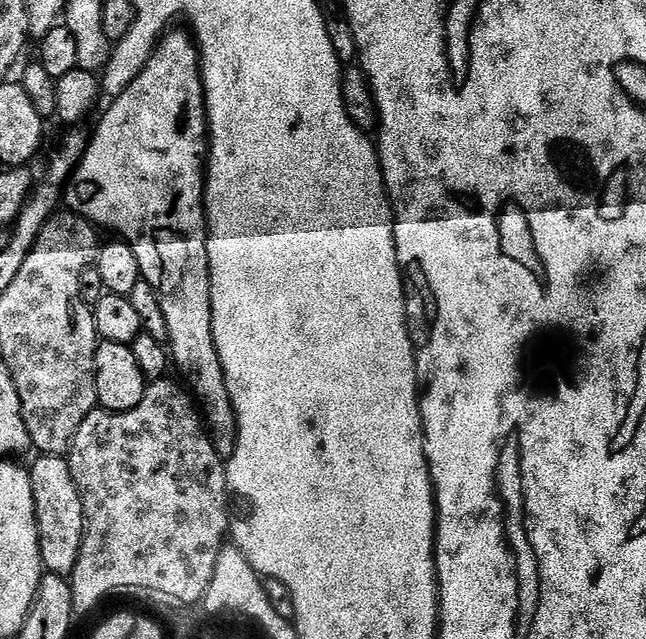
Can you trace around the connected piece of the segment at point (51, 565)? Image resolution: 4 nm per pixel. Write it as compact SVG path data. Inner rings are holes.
M41 455L30 464L32 489L36 503L36 525L40 535L40 557L48 572L71 577L78 562L78 554L84 537L84 511L78 486L70 474L70 466L64 456Z

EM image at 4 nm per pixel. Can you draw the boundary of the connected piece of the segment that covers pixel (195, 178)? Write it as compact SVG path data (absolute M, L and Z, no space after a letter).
M165 32L138 78L126 86L121 96L111 101L96 133L91 133L80 165L66 185L66 204L68 202L71 211L95 224L97 229L113 228L116 231L113 233L134 250L141 277L154 286L158 306L162 306L162 315L166 318L166 347L171 363L175 371L177 368L184 375L183 383L194 393L216 453L227 458L236 445L236 415L226 390L212 329L208 222L204 210L206 157L210 143L208 110L204 103L204 80L200 77L200 54L193 37L184 32Z

